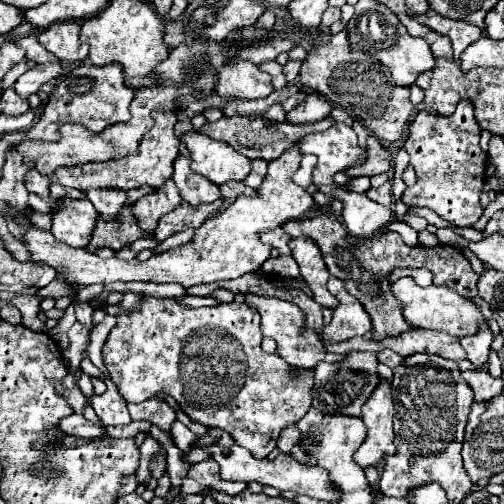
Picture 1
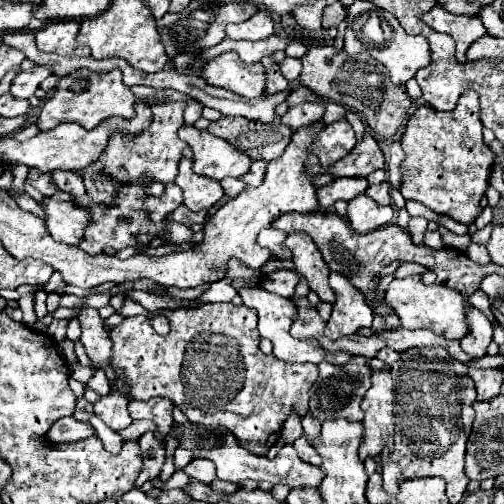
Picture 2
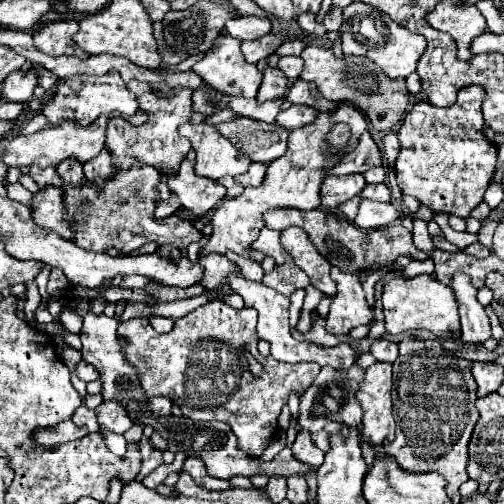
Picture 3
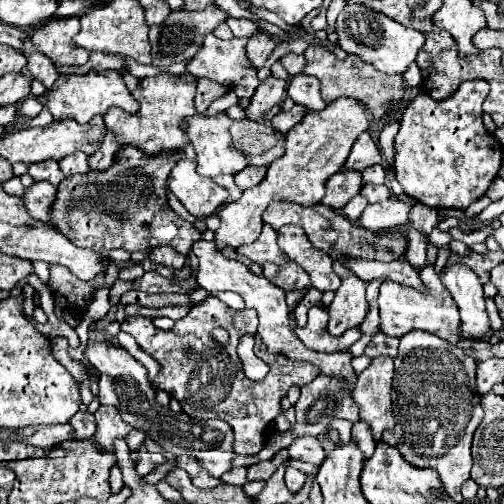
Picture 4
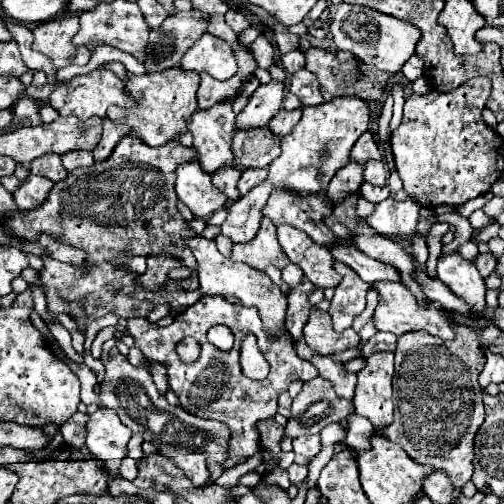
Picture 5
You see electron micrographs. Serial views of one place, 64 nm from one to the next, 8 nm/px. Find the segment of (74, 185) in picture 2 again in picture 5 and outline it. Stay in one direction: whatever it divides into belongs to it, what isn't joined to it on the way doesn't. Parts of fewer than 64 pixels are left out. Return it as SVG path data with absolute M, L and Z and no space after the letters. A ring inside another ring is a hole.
M70 150L62 154L62 164L66 166L66 170L74 170L78 166L92 166L94 158L88 150Z

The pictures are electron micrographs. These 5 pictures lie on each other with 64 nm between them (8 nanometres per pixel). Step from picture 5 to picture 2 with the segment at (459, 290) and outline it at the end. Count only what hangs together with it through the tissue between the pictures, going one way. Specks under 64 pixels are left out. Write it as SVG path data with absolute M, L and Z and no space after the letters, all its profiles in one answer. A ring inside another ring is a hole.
M468 304L466 324L468 324L468 336L464 336L460 344L472 358L482 358L486 354L488 344L492 342L492 322L476 306Z

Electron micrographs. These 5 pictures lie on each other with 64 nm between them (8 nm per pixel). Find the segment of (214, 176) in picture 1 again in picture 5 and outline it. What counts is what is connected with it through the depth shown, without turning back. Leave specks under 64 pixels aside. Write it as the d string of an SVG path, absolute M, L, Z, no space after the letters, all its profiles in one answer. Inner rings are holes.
M216 104L208 110L196 110L190 116L188 128L194 136L198 160L202 168L210 174L224 164L234 166L234 156L230 150L234 118L236 116L230 104Z

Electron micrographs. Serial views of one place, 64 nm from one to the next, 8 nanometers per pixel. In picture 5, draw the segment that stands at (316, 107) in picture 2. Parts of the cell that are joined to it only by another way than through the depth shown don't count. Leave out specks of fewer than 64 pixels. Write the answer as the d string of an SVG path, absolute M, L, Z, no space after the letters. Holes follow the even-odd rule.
M298 108L298 110L292 110L292 112L280 110L280 112L270 120L268 128L272 130L274 136L284 138L284 136L288 136L288 134L294 130L294 126L296 126L298 122L300 122L300 108Z

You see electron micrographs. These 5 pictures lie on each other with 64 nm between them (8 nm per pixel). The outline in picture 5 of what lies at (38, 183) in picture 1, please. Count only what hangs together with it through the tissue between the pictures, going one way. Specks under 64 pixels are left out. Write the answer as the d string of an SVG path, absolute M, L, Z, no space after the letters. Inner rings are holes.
M40 156L40 158L32 160L30 172L38 174L38 176L44 176L44 178L48 178L52 182L62 180L68 174L60 156Z

